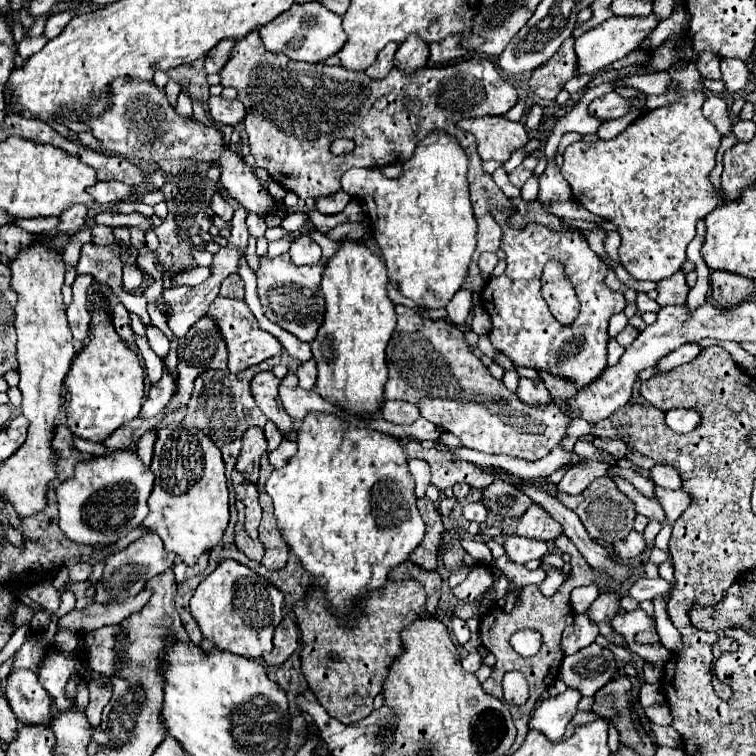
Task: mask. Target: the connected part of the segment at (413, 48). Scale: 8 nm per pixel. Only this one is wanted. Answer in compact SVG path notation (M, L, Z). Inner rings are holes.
M409 36L395 54L395 66L401 72L415 72L427 66L429 46L419 36Z

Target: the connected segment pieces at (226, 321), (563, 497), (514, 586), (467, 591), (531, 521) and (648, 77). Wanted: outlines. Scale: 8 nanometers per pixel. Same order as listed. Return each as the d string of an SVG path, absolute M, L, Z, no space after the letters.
M217 296L217 300L213 300L213 304L209 306L207 316L213 316L213 320L217 320L217 328L227 344L229 372L239 374L239 372L243 372L243 370L247 370L247 368L251 368L271 356L277 356L281 352L279 340L259 328L257 318L253 316L253 312L247 308L247 304L243 300L231 300L231 298Z
M609 476L595 478L589 484L589 488L585 492L577 494L577 496L569 496L569 494L557 492L557 486L555 484L547 484L547 478L535 478L535 482L539 482L551 496L559 498L569 510L573 510L581 518L585 530L589 532L589 536L593 540L599 540L599 542L605 542L605 544L613 544L617 540L623 540L629 534L629 530L633 530L633 520L637 516L635 504L617 488L617 484Z
M501 556L501 558L497 560L497 566L503 570L503 574L505 574L507 580L509 580L509 588L507 588L505 596L501 596L501 598L495 602L499 608L505 606L507 596L509 596L511 592L515 592L515 604L519 604L521 588L525 588L525 586L529 586L529 584L541 584L541 582L545 580L545 570L541 570L541 568L532 571L527 570L527 568L521 566L521 564L509 562L507 556Z
M475 564L471 566L471 572L467 576L467 580L463 584L455 586L451 590L451 594L455 596L459 601L473 602L479 600L481 596L483 597L484 592L487 591L493 584L493 576L491 576L491 570L489 566L485 564Z
M531 504L529 510L521 516L515 534L523 538L533 538L541 542L555 540L563 532L561 524L555 522L539 504Z
M653 72L653 74L637 74L637 76L629 76L627 80L619 82L619 84L631 84L635 86L641 94L651 96L651 94L663 94L667 92L667 84L669 84L671 76L667 72Z

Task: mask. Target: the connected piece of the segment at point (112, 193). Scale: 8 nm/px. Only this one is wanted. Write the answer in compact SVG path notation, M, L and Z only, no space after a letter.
M97 182L93 188L89 188L89 194L95 198L97 204L109 206L119 200L129 200L131 194L135 194L135 188L121 182Z

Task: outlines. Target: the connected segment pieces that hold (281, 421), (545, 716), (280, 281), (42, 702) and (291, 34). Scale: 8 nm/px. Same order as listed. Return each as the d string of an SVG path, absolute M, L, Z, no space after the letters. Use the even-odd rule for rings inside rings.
M259 372L253 382L251 382L251 392L257 400L257 406L261 408L261 412L271 420L275 422L275 426L279 428L279 432L283 436L291 434L295 424L293 424L293 418L287 416L287 412L283 410L281 406L281 400L279 400L279 394L277 394L277 388L279 388L281 380L271 374L271 372Z
M567 688L563 694L543 700L535 708L535 712L529 720L529 728L545 732L545 736L553 742L559 740L565 734L567 724L575 716L577 704L581 698L583 698L581 692L577 692L575 688Z
M289 254L277 258L263 258L257 270L257 294L265 316L283 330L297 336L301 342L311 342L317 336L317 328L323 324L325 300L321 296L321 274L325 266L295 266Z
M15 670L7 676L5 698L9 698L13 714L21 724L51 726L51 696L31 670Z
M321 2L293 4L287 12L279 14L275 20L259 28L261 40L271 52L285 52L291 60L301 62L323 62L335 56L345 46L345 32L341 28L341 16L329 12Z

